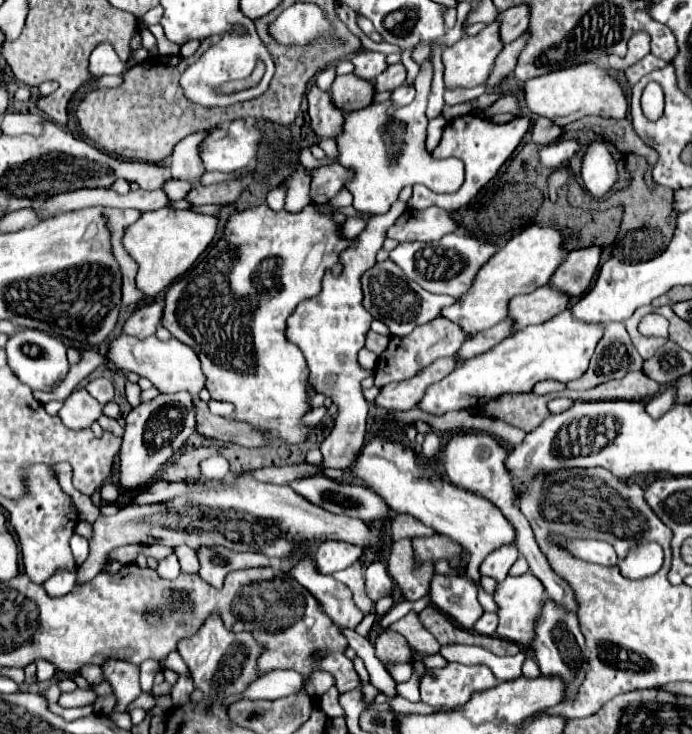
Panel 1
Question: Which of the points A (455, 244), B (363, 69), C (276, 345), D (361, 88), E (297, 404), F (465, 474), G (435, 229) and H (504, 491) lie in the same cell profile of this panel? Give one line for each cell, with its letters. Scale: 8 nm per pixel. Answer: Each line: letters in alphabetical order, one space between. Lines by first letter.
A
B
C E
D
F H
G

